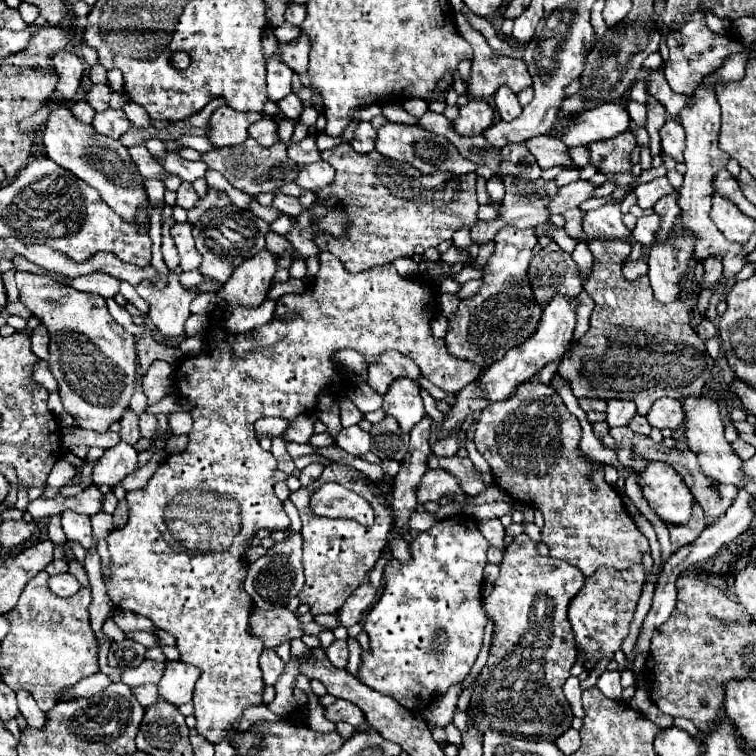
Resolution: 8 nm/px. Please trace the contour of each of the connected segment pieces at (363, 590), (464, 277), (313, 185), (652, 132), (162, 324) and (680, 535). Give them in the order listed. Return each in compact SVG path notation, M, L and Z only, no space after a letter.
M385 557L377 561L377 565L373 567L373 571L369 573L369 579L365 583L361 583L361 587L357 587L357 591L353 591L353 595L349 595L349 599L337 611L339 625L351 627L351 625L359 623L361 617L363 617L363 613L367 613L369 607L375 603L375 595L377 595L377 589L381 585L383 565L385 565Z
M463 267L461 269L461 273L455 277L455 281L459 281L459 283L467 283L467 281L471 281L471 279L481 279L483 277L483 267Z
M319 161L319 163L313 163L313 165L307 165L299 171L299 177L295 179L295 183L303 189L311 189L311 191L319 191L321 187L333 183L335 179L335 171L329 163L325 161Z
M649 95L649 101L645 103L647 107L647 131L649 131L649 147L651 147L651 155L661 153L661 143L659 143L659 127L665 123L665 107L661 107L661 103Z
M173 273L173 277L169 277L171 283L165 289L155 289L153 283L149 283L147 279L143 279L135 291L149 303L149 319L153 321L153 325L169 337L179 337L185 335L185 321L189 319L191 311L189 311L189 303L195 295L185 293L185 289L179 283L179 277Z
M695 503L693 505L693 515L689 519L687 525L669 525L671 531L671 547L679 549L683 545L693 543L693 539L697 539L697 535L701 535L701 531L705 529L705 519L703 519L703 509Z

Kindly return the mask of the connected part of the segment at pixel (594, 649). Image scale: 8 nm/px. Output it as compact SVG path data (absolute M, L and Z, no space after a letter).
M633 565L629 571L613 571L609 567L599 569L585 579L583 589L569 603L569 623L575 633L577 647L585 653L585 669L593 669L603 657L613 659L629 633L641 589L645 583L643 565Z

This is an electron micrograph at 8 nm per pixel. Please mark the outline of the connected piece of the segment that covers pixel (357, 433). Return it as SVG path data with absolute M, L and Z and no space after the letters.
M353 425L353 427L347 427L347 429L339 431L337 445L341 449L345 449L347 453L361 457L371 449L371 437L369 437L369 433L365 433L357 425Z

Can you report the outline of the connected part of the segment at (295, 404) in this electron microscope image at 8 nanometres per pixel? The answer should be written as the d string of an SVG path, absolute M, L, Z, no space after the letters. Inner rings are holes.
M321 253L321 255L319 255L319 263L321 263L319 273L317 273L317 277L313 279L313 283L307 287L307 291L305 291L305 293L283 295L283 297L277 301L273 319L271 319L269 323L265 323L265 325L253 329L253 333L239 333L239 335L233 335L233 333L229 333L229 331L225 329L225 319L223 319L223 317L215 317L215 319L211 321L211 329L209 329L209 333L207 333L207 337L209 337L207 347L205 347L201 353L193 355L193 357L185 357L185 359L181 361L177 373L175 373L175 385L177 385L181 397L187 399L189 403L193 403L193 407L191 407L191 411L189 411L191 417L193 417L193 431L189 433L189 445L187 445L187 449L185 449L183 453L169 455L169 457L159 465L159 469L155 471L155 475L149 479L149 483L147 483L145 489L127 493L129 521L127 521L125 527L113 529L113 531L109 533L109 537L107 537L109 555L111 555L111 565L109 565L109 571L111 571L111 573L109 573L109 577L105 579L105 587L107 587L107 595L109 595L109 599L111 599L111 605L113 605L115 609L125 609L125 611L133 611L133 613L137 613L137 615L149 617L149 619L155 623L155 627L159 627L159 629L171 633L171 635L177 639L177 647L179 647L179 651L181 651L181 661L183 661L183 663L191 663L191 665L195 665L195 667L199 667L199 669L203 671L201 677L199 677L199 681L197 681L197 685L195 685L193 705L195 705L195 717L197 717L197 731L199 731L207 741L211 741L211 743L217 743L217 739L223 739L223 737L227 737L227 739L231 741L231 737L229 737L229 731L233 729L231 725L233 725L235 721L239 721L239 717L241 717L241 713L243 713L245 707L249 707L249 705L259 705L259 703L261 703L261 693L263 693L263 687L265 687L265 683L263 683L263 679L261 679L261 669L259 669L259 655L261 655L263 647L261 647L261 641L259 641L259 639L253 639L253 637L247 633L247 623L249 623L249 615L251 615L253 605L251 605L249 595L245 595L245 591L243 591L243 587L241 587L241 581L243 581L245 571L247 571L247 561L241 559L241 557L243 557L245 549L249 547L251 537L255 535L257 529L263 529L263 527L271 527L271 529L289 529L289 523L291 523L289 517L287 517L287 513L283 511L281 501L279 501L279 499L275 497L275 493L273 493L273 479L271 479L271 477L273 477L273 471L277 469L277 461L275 461L275 457L273 457L271 453L267 453L267 451L261 449L261 445L259 445L259 441L257 441L257 437L255 437L255 427L253 427L255 421L261 419L261 417L285 417L285 419L295 419L295 417L299 417L301 413L313 411L313 409L317 407L317 401L319 401L319 395L321 395L321 393L341 393L341 391L347 391L347 385L345 385L345 381L343 381L343 377L341 377L341 373L337 371L337 365L335 365L335 361L333 361L335 353L341 351L341 349L353 349L353 351L361 353L369 365L371 365L371 363L377 363L377 361L381 359L383 353L387 353L387 351L397 351L397 353L401 353L401 355L413 359L413 361L419 365L421 375L423 375L425 379L429 379L433 385L437 385L439 389L443 389L445 393L457 393L457 391L463 389L465 385L473 383L473 381L481 375L481 371L483 371L481 365L451 355L449 349L447 349L445 339L433 337L431 321L433 321L435 315L437 315L437 303L435 303L437 287L435 287L435 283L433 283L431 279L403 277L403 275L397 273L397 269L395 269L391 263L387 263L387 265L377 265L377 267L373 267L373 269L369 269L369 271L363 271L363 273L353 275L353 273L345 271L343 265L339 263L339 259L337 259L335 255L331 255L331 253ZM191 489L201 491L201 493L221 493L221 495L201 495L201 493L197 493L197 507L209 507L209 509L211 509L211 507L219 507L219 509L217 509L217 521L221 521L221 523L225 523L225 521L229 521L229 523L239 523L239 515L241 515L239 533L233 537L233 543L231 543L229 549L225 549L225 551L201 551L201 549L197 549L197 551L185 551L185 547L181 547L181 543L177 543L177 539L171 535L171 531L169 531L169 527L167 527L167 523L165 523L165 507L167 507L181 491L191 491Z

